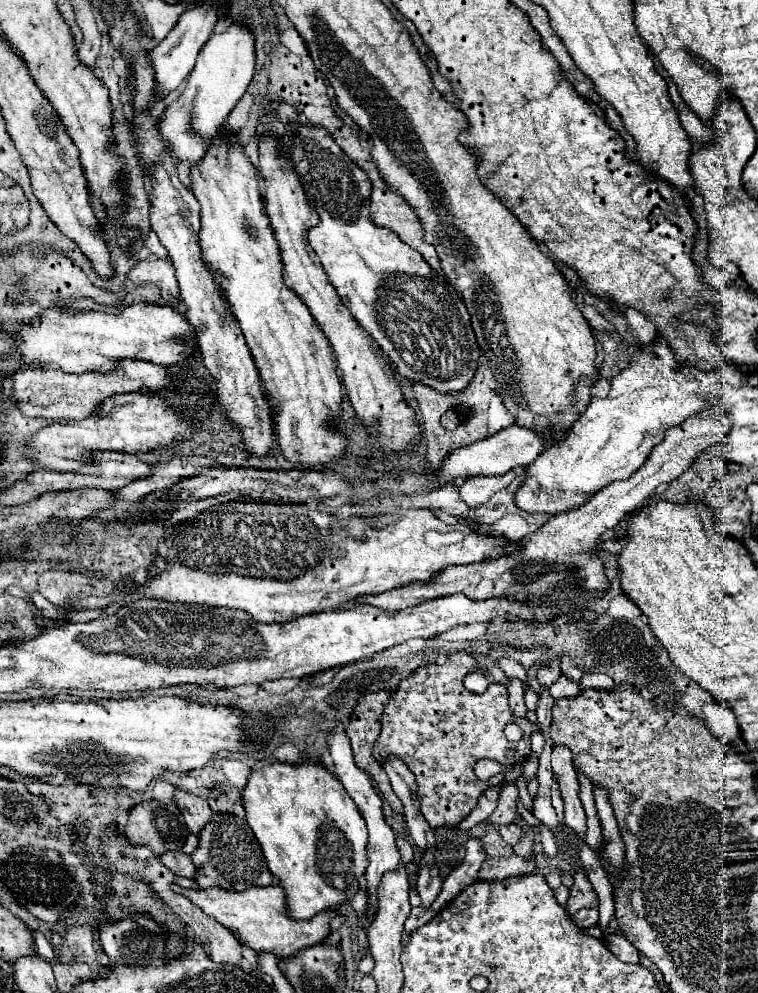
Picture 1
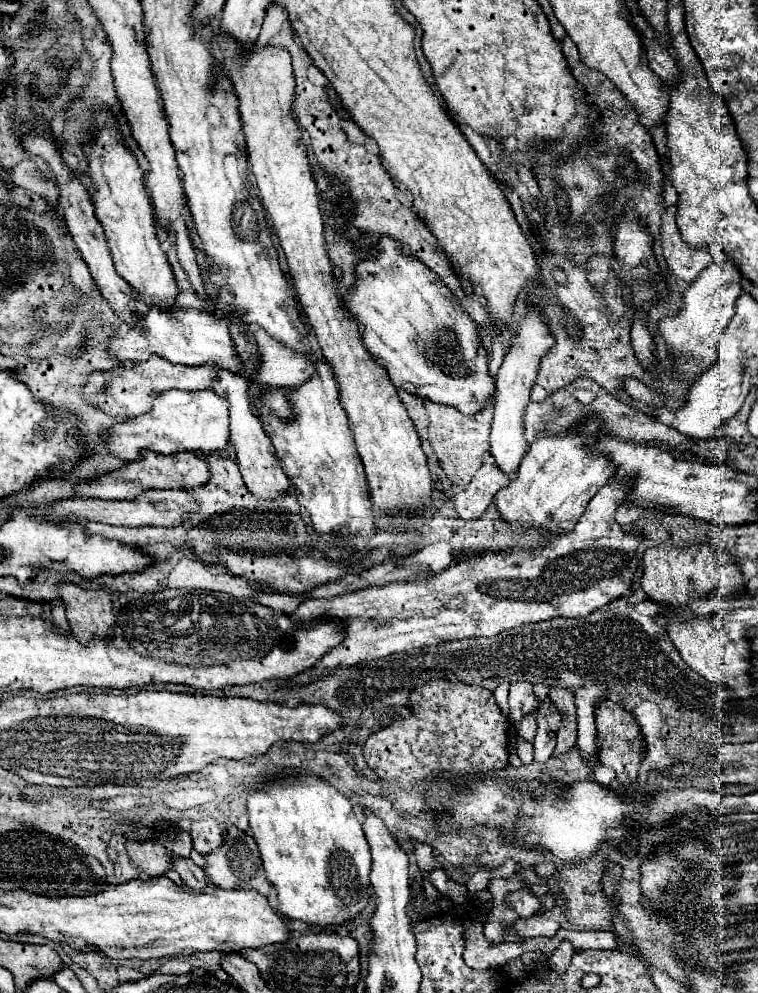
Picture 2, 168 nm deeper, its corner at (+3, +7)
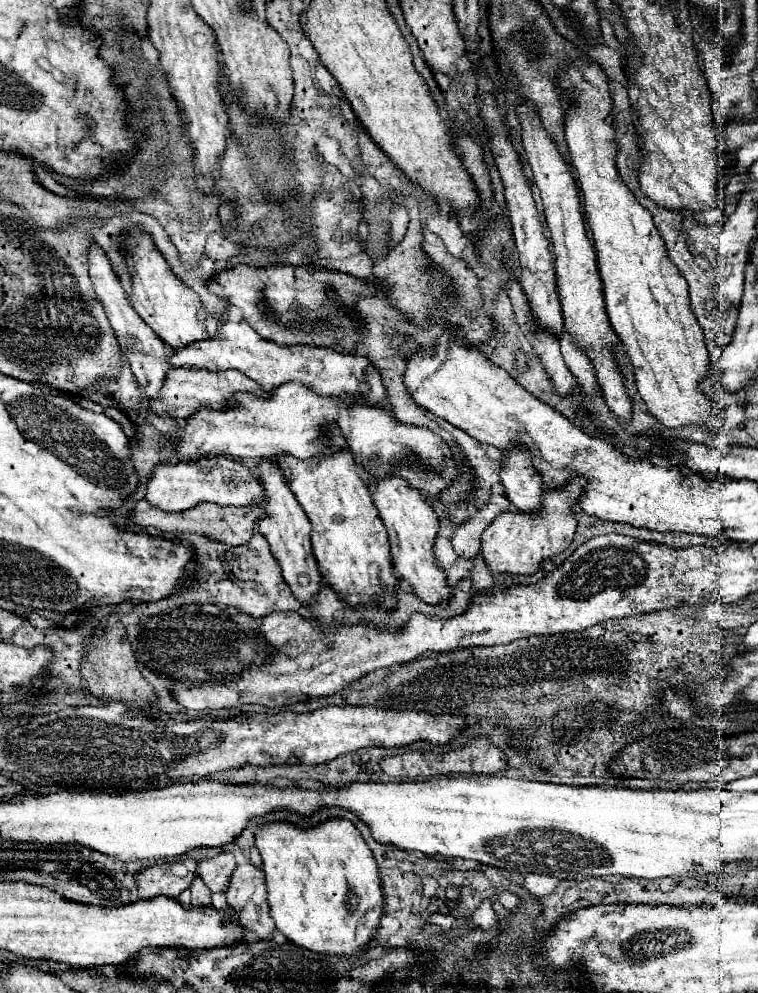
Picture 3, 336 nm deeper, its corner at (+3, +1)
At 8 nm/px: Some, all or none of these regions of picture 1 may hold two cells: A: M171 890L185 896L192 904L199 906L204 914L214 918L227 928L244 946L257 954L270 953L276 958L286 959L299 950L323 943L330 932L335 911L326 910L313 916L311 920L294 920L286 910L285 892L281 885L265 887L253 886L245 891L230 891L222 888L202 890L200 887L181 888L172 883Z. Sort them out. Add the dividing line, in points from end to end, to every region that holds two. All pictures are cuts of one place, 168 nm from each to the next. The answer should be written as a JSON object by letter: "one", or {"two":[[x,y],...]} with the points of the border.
{"A":"one"}

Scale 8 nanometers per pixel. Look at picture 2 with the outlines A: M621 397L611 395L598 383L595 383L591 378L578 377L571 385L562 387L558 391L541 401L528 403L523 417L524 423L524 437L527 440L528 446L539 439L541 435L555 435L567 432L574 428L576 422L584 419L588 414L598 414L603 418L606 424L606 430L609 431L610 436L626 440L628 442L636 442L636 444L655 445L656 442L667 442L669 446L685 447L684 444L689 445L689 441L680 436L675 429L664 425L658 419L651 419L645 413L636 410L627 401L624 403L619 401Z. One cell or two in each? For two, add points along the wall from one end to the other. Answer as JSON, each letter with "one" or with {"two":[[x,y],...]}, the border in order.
{"A":"one"}

